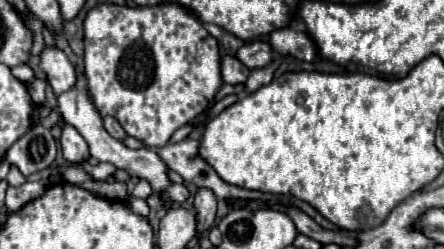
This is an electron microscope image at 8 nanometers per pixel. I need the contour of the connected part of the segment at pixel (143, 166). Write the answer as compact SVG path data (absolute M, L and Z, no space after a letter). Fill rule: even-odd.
M78 75L78 85L72 89L72 91L66 91L58 97L58 107L60 107L60 113L64 117L66 123L70 123L74 129L78 129L78 133L84 137L84 141L88 143L90 147L90 155L96 157L98 161L108 161L112 165L116 165L118 169L124 169L128 171L130 175L136 175L140 179L148 179L152 189L154 191L162 191L170 185L170 179L166 175L166 165L162 163L162 159L156 155L154 149L128 149L124 143L116 141L114 137L108 135L108 131L104 129L102 125L102 117L100 113L96 111L94 103L90 101L88 97L88 89L86 89L86 77L84 75Z

